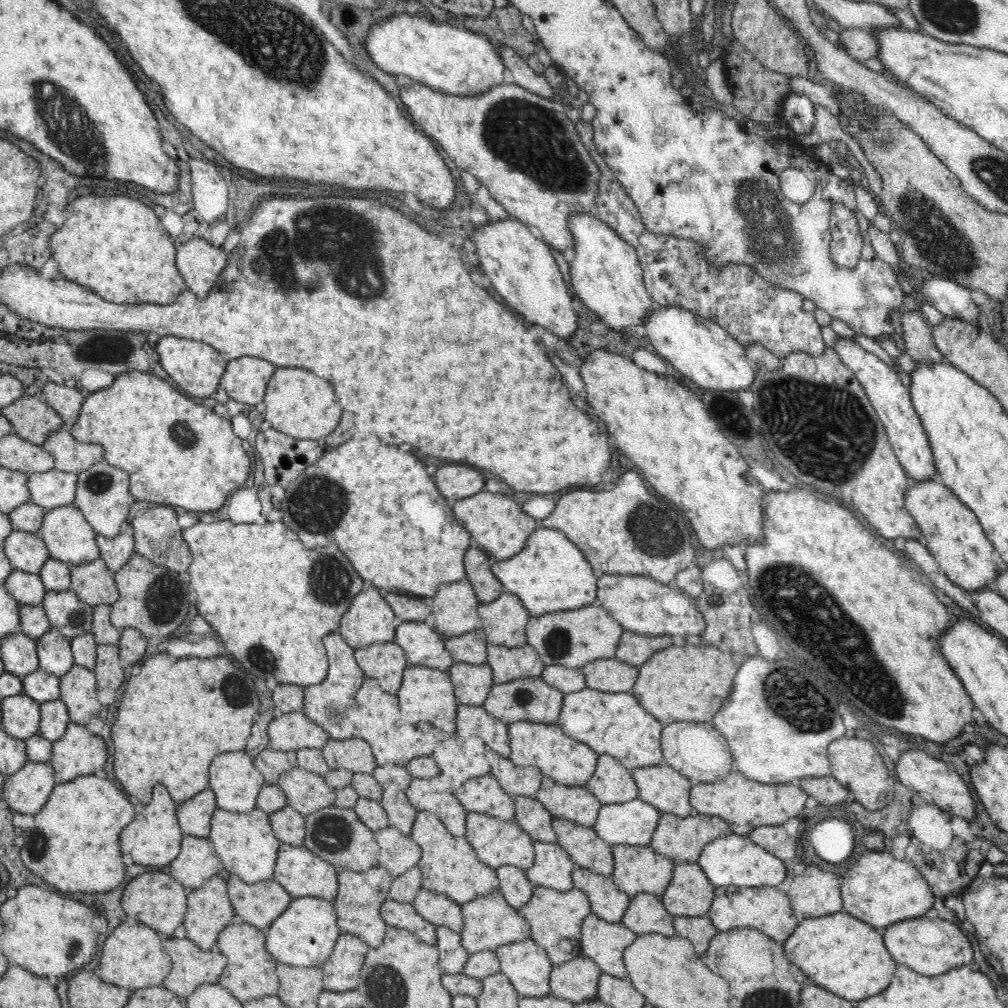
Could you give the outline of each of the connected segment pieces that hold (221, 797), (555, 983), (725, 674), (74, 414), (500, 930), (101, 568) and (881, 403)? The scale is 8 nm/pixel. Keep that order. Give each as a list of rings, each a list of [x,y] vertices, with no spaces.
[[[245,751],[224,752],[214,756],[208,768],[208,777],[209,788],[216,795],[217,808],[238,813],[250,813],[256,809],[256,796],[266,785],[262,773],[254,766],[253,757]]]
[[[584,956],[554,966],[550,976],[550,992],[555,998],[574,1004],[597,999],[598,980],[603,973],[596,962]]]
[[[714,645],[670,646],[654,652],[638,667],[632,694],[644,710],[655,716],[662,726],[672,722],[711,722],[731,691],[732,678],[744,658],[740,653],[726,653]]]
[[[48,383],[43,385],[44,401],[56,409],[64,420],[64,425],[70,427],[78,420],[82,402],[85,399],[79,389],[66,388],[64,385]]]
[[[500,890],[461,904],[460,908],[464,919],[464,926],[460,932],[461,944],[469,955],[483,951],[495,952],[500,946],[531,939],[530,923],[520,916],[517,909],[508,904]]]
[[[97,558],[70,568],[71,590],[93,608],[99,605],[112,606],[120,597],[114,581],[115,572],[106,568],[105,564],[104,559]]]
[[[838,336],[832,348],[839,359],[856,375],[866,391],[870,403],[884,425],[892,451],[900,461],[902,469],[912,482],[926,482],[926,479],[938,480],[933,452],[926,436],[920,417],[912,404],[911,394],[892,367],[883,362],[876,354],[862,349],[854,339]]]

